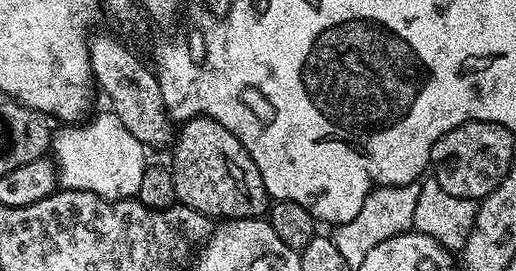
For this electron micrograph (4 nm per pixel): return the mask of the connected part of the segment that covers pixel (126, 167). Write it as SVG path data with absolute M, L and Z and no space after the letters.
M111 112L89 117L79 124L64 124L52 135L50 147L58 182L65 190L92 192L108 202L135 198L142 184L146 165L146 147L130 134L129 129Z

